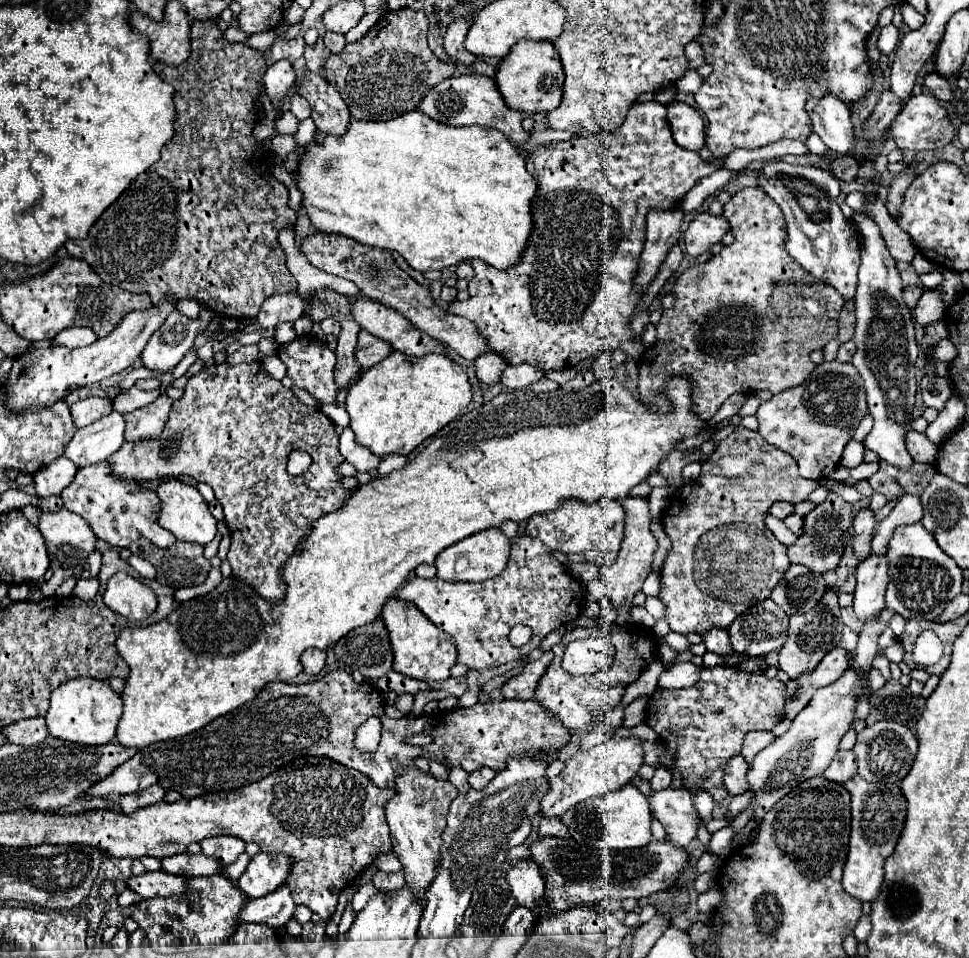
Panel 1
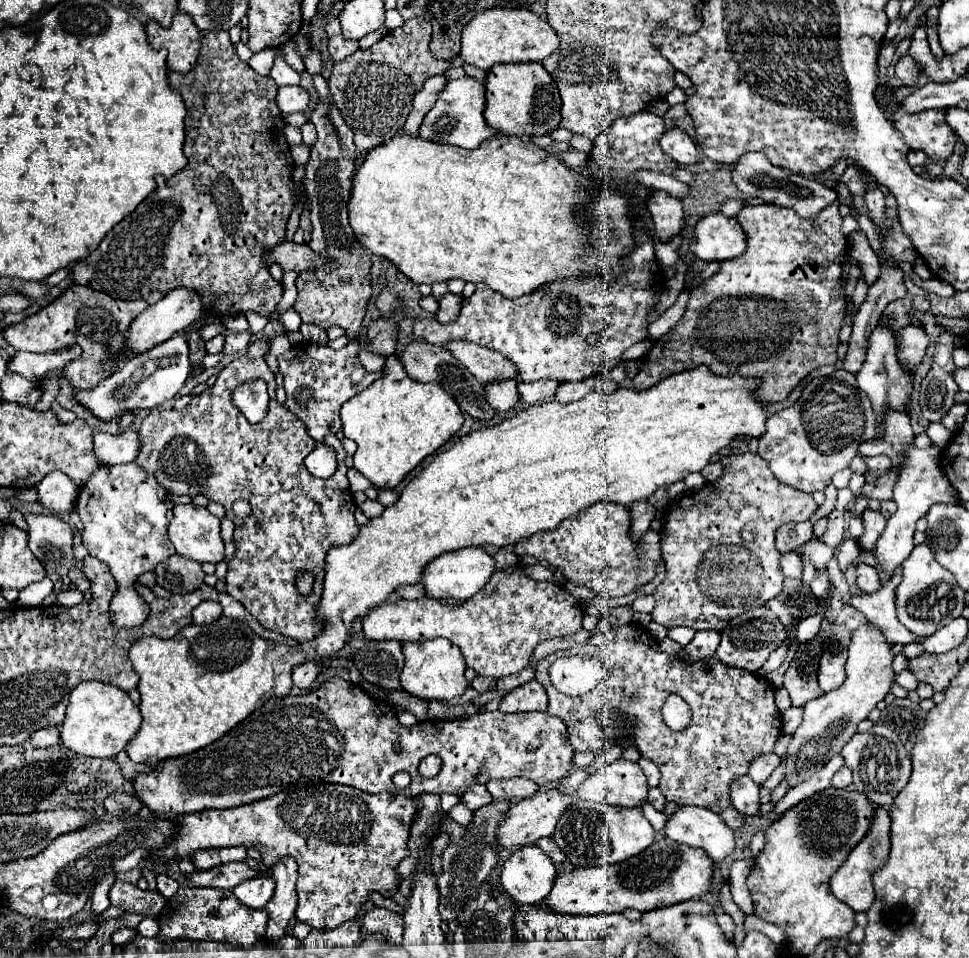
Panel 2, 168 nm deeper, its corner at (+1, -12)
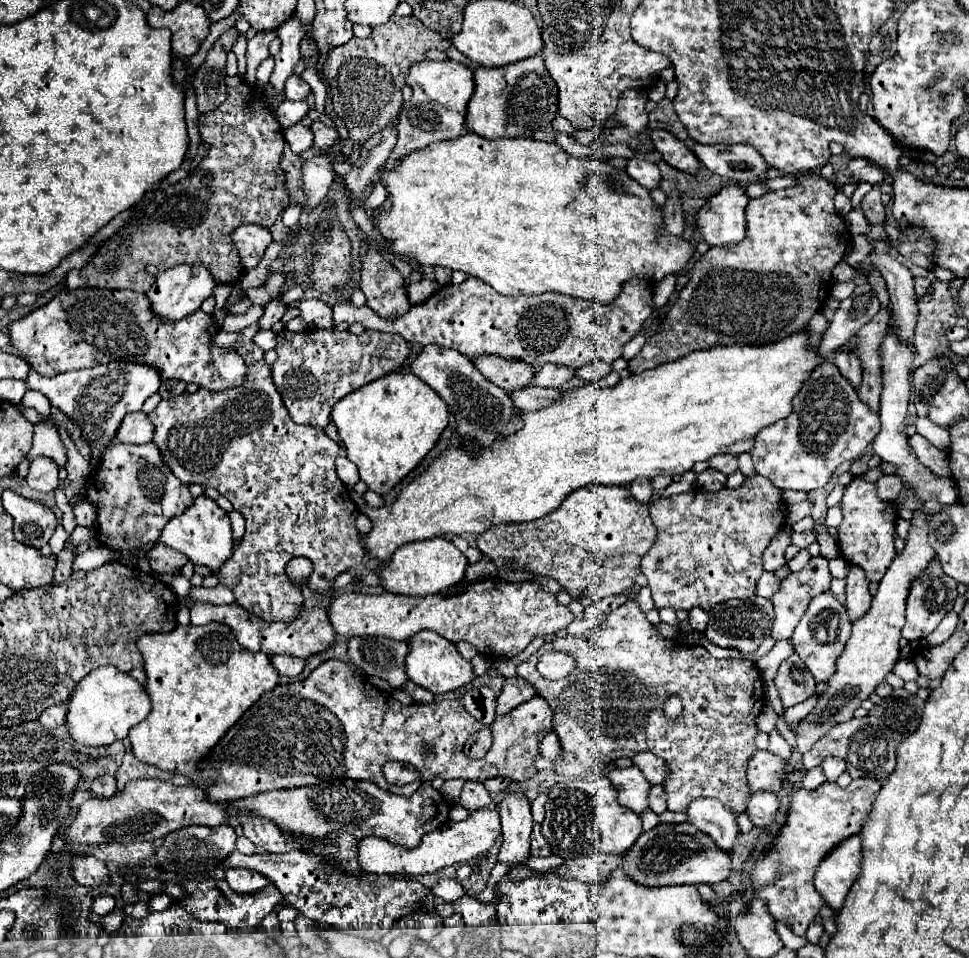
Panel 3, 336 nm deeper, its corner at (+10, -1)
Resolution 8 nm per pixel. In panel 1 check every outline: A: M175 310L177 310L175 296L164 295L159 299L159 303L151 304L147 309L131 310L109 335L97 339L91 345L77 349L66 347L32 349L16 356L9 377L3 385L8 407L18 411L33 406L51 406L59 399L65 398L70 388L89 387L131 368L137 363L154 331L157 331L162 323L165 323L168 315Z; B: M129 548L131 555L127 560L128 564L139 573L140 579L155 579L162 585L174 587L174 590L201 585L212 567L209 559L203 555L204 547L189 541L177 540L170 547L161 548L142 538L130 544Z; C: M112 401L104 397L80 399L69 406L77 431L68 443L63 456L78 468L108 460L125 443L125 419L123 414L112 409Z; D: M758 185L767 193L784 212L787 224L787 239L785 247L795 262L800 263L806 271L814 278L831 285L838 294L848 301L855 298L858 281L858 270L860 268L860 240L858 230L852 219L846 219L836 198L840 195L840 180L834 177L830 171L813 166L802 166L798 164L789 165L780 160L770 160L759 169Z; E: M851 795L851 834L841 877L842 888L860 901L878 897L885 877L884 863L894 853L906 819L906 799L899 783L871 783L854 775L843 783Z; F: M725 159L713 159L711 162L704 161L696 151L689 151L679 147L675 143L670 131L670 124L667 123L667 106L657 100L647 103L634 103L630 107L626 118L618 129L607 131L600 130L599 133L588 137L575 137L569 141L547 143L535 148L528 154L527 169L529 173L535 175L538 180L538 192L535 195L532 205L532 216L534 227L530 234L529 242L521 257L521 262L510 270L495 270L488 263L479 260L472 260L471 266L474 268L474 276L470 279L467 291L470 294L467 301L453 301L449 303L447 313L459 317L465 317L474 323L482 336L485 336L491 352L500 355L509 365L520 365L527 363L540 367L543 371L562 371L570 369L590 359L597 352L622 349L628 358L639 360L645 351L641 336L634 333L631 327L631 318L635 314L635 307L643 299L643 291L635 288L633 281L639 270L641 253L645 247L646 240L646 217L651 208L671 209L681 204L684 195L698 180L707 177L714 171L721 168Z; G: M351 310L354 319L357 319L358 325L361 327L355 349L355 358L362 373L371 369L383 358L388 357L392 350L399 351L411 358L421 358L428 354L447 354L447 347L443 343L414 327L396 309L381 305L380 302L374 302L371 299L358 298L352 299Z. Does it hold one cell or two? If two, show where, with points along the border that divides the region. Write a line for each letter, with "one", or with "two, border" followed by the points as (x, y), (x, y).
A: one
B: two, border (131, 554), (136, 554), (147, 560), (155, 568), (155, 578)
C: two, border (112, 409), (109, 413), (103, 414), (93, 422), (77, 428)
D: one
E: one
F: one
G: two, border (361, 329), (363, 328), (383, 338), (393, 349)

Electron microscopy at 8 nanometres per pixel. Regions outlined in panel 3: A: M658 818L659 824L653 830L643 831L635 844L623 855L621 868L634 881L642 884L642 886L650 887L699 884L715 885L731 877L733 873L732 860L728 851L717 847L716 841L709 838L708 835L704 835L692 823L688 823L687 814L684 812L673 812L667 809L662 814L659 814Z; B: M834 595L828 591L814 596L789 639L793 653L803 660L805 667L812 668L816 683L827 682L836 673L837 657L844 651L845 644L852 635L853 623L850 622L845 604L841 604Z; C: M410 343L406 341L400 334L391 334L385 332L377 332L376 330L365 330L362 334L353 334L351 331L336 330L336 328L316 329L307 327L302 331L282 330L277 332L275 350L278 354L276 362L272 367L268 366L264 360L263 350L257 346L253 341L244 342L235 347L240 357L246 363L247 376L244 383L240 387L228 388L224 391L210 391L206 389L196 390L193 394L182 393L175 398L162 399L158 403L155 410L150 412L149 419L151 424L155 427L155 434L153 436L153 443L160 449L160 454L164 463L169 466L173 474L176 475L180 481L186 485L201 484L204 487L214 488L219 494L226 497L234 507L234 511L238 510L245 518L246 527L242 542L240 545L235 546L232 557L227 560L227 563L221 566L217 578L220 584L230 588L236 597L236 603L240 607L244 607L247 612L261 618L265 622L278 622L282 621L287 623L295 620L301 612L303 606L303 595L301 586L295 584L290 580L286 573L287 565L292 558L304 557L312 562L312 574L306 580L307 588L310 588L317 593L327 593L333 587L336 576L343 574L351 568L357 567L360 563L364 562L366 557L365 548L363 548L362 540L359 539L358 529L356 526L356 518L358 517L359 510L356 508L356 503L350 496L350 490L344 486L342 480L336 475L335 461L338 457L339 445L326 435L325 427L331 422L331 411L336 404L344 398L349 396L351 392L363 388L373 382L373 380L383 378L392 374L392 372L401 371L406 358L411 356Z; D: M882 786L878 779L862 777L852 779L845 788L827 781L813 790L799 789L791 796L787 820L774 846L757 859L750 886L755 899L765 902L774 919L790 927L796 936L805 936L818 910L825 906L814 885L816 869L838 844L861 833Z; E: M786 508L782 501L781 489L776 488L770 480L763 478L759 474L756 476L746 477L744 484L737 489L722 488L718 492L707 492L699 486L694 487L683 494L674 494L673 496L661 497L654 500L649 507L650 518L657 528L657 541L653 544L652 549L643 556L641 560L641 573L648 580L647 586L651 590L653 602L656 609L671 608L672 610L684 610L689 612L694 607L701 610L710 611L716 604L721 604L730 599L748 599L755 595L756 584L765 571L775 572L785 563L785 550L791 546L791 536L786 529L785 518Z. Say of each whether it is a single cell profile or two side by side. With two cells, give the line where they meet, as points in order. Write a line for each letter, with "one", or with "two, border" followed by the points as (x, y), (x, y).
A: two, border (686, 821), (672, 823), (659, 823)
B: one
C: two, border (271, 367), (272, 381), (279, 392), (288, 415), (297, 423), (316, 425), (323, 428)
D: one
E: two, border (785, 528), (781, 528), (763, 549), (762, 567), (764, 571)

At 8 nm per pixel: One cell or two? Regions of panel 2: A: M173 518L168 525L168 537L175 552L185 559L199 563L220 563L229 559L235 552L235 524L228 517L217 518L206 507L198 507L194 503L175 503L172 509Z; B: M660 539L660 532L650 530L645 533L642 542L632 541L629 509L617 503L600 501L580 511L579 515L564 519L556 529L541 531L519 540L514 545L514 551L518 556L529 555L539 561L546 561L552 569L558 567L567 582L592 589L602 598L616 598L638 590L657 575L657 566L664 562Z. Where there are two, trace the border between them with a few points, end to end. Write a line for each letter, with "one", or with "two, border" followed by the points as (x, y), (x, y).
A: two, border (220, 518), (219, 533), (226, 556)
B: one

